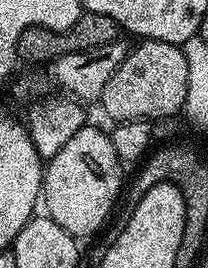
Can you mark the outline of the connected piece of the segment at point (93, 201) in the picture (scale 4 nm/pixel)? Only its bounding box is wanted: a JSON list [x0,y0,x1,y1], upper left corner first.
[42,125,126,237]

